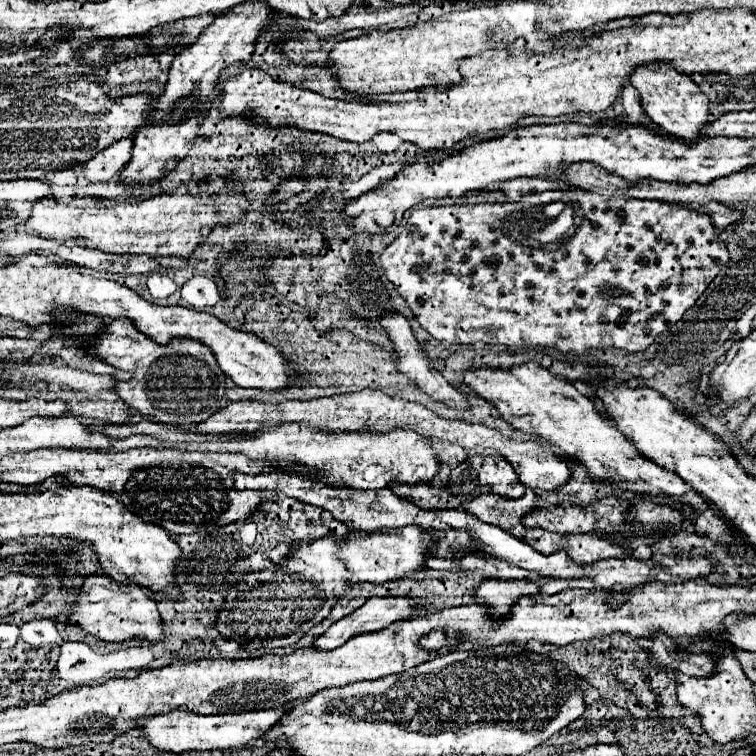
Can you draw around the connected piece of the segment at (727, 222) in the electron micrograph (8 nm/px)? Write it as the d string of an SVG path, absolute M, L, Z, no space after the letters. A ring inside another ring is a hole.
M715 202L701 208L701 212L709 212L713 216L713 222L715 222L717 230L723 230L723 228L727 228L727 226L731 226L731 224L735 224L743 218L743 210L729 208L725 204L715 204Z

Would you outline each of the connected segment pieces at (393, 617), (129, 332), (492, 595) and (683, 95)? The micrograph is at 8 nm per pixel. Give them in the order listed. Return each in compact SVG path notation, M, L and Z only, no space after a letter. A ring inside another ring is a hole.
M397 596L397 598L369 598L361 608L357 608L353 614L341 618L339 622L331 624L331 628L315 640L315 648L337 648L345 644L349 638L363 634L363 632L375 632L387 628L391 622L409 620L415 616L431 614L427 610L417 610L419 602L411 596Z
M120 317L107 325L106 332L93 340L91 350L99 354L101 360L121 370L135 372L129 382L117 382L117 394L133 410L143 416L151 416L155 422L175 426L205 422L209 418L209 398L225 398L225 374L217 366L213 352L197 340L175 338L161 346L139 334L133 322Z
M487 578L477 588L473 588L475 604L483 604L491 618L503 620L509 616L511 608L521 596L539 594L541 586L529 580L497 580Z
M665 64L639 66L629 76L629 82L639 92L641 106L643 106L645 114L665 134L693 142L693 140L697 140L697 134L709 122L709 100L707 100L707 96L699 90L699 86L687 74L677 72L673 66L665 66Z

